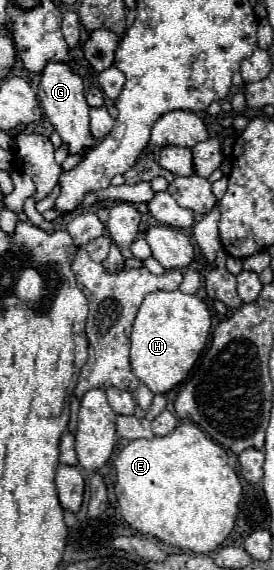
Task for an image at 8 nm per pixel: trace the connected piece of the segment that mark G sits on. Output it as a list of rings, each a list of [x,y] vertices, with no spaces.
[[[48,63],[46,69],[42,71],[40,79],[40,91],[38,91],[40,105],[52,123],[52,127],[60,133],[62,143],[68,145],[70,155],[86,155],[90,149],[96,145],[96,139],[90,133],[90,117],[88,117],[88,103],[84,99],[84,87],[82,79],[72,71],[70,65],[66,63]]]

